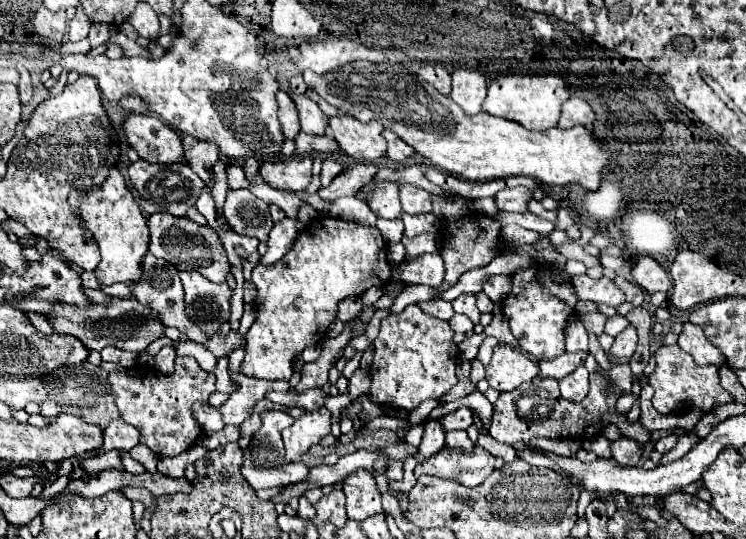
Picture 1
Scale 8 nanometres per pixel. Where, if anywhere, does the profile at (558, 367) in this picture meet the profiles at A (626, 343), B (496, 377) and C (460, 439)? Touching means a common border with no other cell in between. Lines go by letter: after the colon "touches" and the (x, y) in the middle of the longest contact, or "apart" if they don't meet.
A: apart
B: touches (538, 368)
C: apart

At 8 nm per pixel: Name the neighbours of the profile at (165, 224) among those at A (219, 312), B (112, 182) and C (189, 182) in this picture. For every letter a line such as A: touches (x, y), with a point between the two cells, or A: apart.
A: touches (202, 275)
B: touches (149, 234)
C: touches (167, 214)

